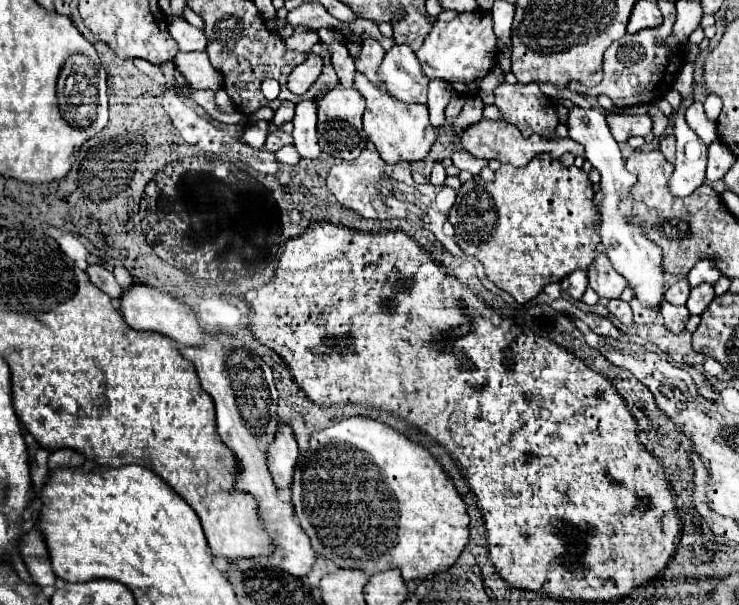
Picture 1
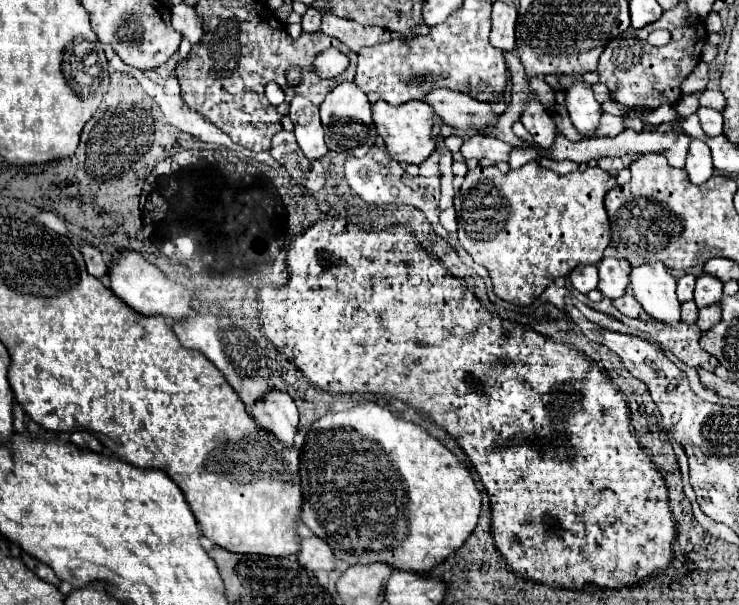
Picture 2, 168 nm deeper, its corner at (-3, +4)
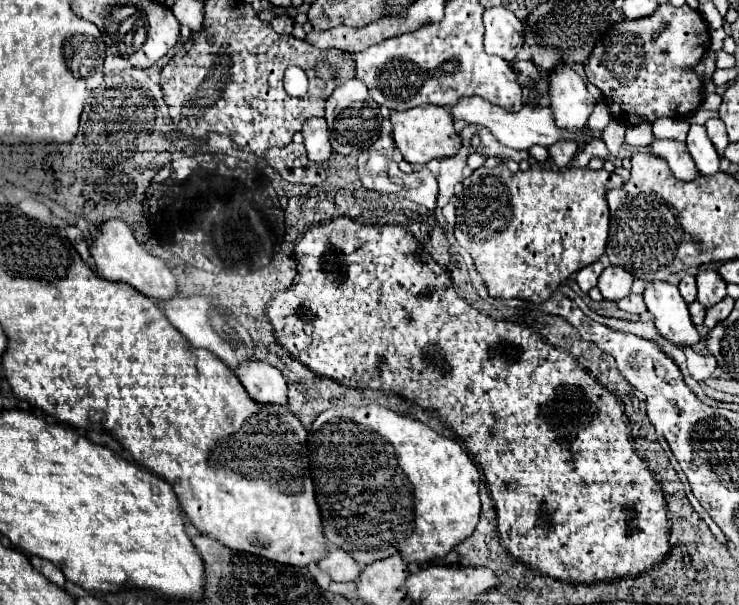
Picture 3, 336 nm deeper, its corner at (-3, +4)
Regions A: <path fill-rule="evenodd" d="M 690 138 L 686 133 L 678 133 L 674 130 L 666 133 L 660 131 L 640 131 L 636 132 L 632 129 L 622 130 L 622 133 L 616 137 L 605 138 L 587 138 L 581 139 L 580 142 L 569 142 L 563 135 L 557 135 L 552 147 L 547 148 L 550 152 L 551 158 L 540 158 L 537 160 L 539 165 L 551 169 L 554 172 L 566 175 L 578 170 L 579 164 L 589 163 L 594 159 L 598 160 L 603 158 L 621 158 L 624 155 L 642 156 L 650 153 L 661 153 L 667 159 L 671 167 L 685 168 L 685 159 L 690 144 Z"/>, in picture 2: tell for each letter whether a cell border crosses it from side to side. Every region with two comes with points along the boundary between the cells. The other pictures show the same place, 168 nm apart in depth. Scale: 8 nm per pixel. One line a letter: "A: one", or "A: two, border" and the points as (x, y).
A: two, border (550, 158), (554, 160), (568, 158), (578, 164)

